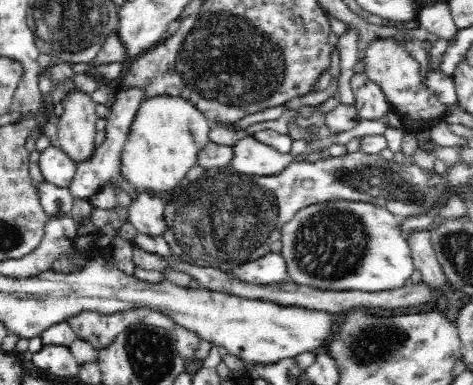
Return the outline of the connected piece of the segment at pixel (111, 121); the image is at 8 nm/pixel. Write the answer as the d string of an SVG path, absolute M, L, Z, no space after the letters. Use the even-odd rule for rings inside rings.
M133 89L127 91L116 91L109 104L109 114L106 116L106 135L102 144L96 147L95 153L87 162L76 164L75 177L69 183L69 191L73 199L89 199L97 191L109 183L115 177L116 172L120 171L121 155L127 135L137 110L141 103L141 90Z

